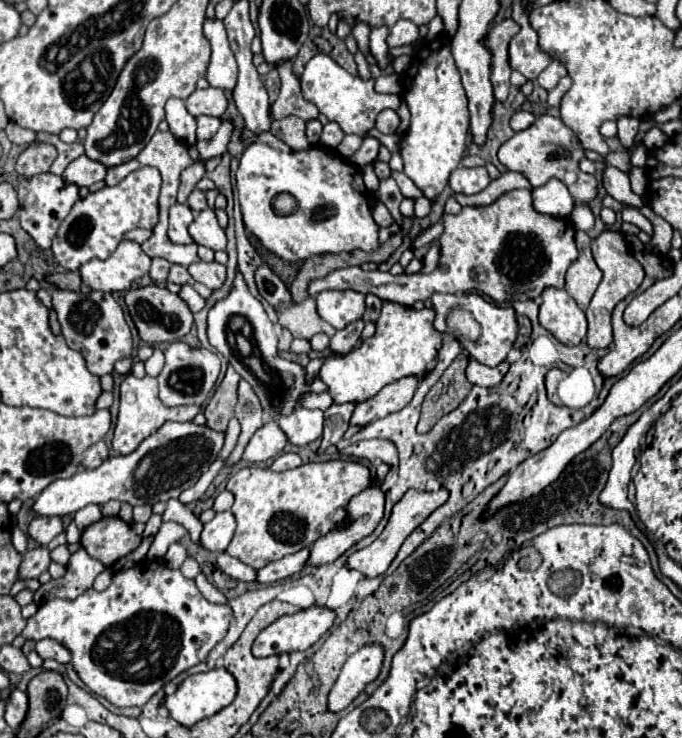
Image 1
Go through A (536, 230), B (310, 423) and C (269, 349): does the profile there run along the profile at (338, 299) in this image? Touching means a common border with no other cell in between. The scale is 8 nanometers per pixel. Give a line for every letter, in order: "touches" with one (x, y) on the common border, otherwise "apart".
A: touches (342, 289)
B: apart
C: apart

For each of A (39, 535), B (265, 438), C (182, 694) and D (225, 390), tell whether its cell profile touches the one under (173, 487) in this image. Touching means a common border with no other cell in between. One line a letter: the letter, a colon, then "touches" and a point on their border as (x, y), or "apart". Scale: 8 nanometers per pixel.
A: touches (49, 515)
B: apart
C: apart
D: touches (213, 429)

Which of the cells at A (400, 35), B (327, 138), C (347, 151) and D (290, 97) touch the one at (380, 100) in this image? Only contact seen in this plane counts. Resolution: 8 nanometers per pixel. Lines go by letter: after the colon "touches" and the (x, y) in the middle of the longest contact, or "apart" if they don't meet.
A: apart
B: touches (339, 126)
C: touches (356, 135)
D: touches (307, 99)

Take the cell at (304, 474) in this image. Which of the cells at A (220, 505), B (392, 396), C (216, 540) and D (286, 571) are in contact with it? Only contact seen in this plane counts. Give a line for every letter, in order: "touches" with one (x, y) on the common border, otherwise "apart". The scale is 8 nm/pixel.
A: touches (232, 495)
B: apart
C: touches (234, 530)
D: touches (284, 556)

